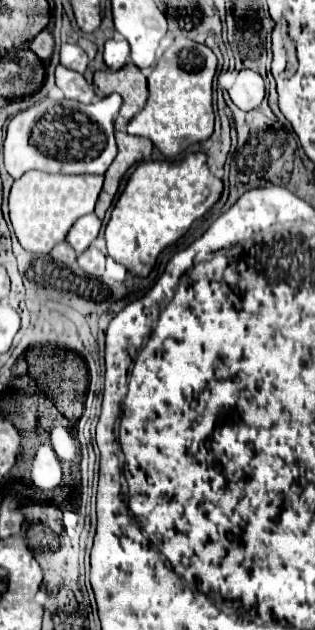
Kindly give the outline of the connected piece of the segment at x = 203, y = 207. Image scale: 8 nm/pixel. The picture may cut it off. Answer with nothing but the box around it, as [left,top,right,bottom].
[106,152,222,276]

